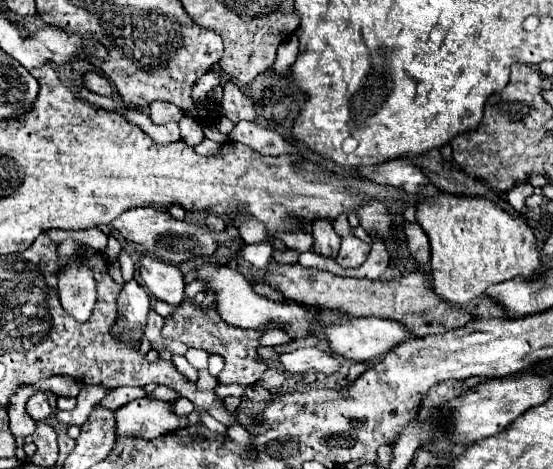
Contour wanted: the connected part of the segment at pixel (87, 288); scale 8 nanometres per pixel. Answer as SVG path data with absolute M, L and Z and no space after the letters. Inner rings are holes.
M65 240L57 246L59 258L63 260L59 270L59 300L67 314L77 322L87 322L93 314L97 302L97 286L93 278L93 268L87 266L83 248L87 244L81 240Z

